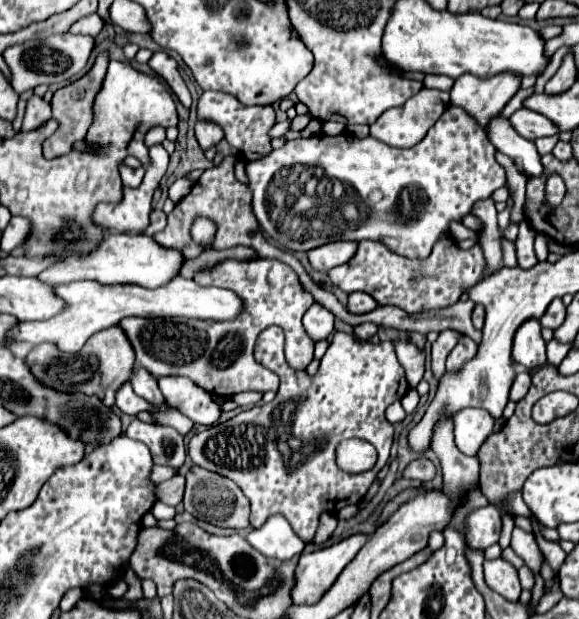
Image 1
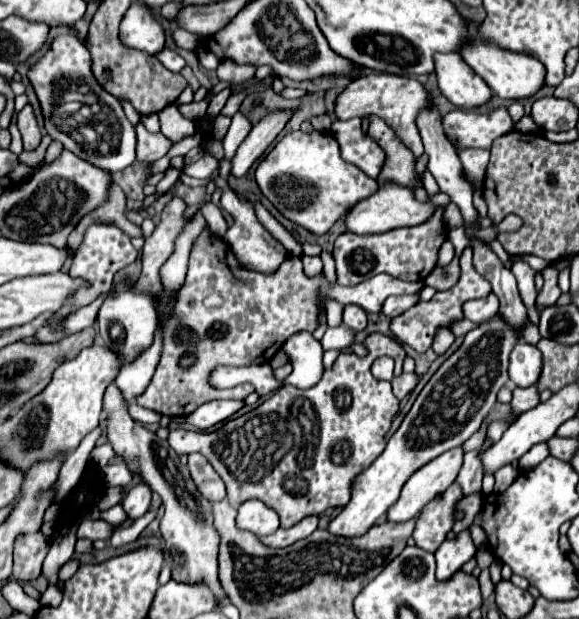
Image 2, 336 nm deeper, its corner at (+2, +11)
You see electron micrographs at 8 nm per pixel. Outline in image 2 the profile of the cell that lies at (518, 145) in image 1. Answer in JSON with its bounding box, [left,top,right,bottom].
[435,52,493,108]

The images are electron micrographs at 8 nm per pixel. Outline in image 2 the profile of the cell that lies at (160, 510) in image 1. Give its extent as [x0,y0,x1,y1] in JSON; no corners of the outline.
[123,482,153,520]

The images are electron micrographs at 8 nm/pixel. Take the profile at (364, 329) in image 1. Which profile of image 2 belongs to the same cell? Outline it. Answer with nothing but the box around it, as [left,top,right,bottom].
[383,294,417,318]

